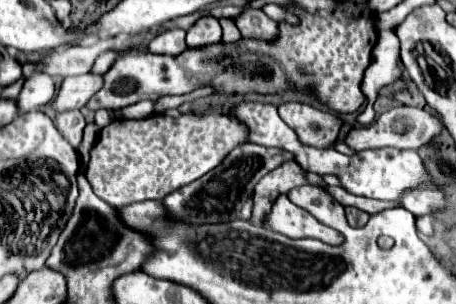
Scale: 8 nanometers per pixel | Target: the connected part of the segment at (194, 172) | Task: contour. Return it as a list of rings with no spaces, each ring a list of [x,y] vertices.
[[[183,113],[177,119],[151,115],[141,121],[119,117],[101,129],[97,143],[91,149],[85,175],[95,195],[111,207],[165,199],[165,195],[173,193],[177,187],[215,169],[233,147],[245,141],[245,127],[241,127],[237,119],[229,119],[229,115]]]

